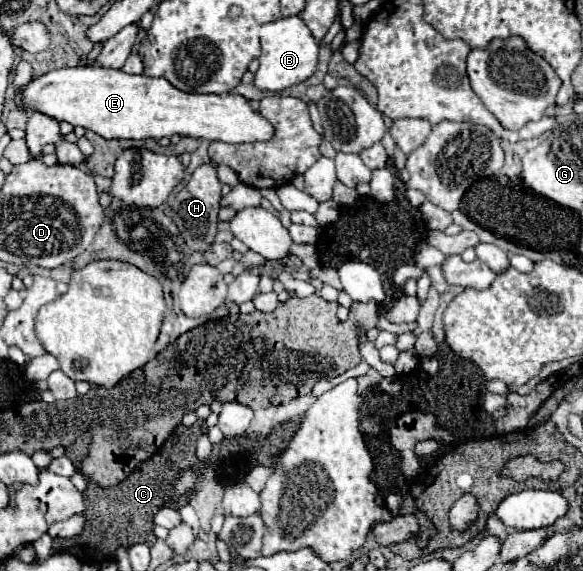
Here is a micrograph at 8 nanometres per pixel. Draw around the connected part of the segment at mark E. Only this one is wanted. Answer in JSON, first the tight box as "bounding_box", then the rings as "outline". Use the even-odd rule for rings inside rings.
{"bounding_box":[18,66,274,144],"outline":[[[76,66],[76,68],[60,68],[46,72],[42,76],[32,78],[22,90],[18,90],[20,106],[28,112],[42,112],[58,122],[70,122],[72,126],[82,126],[86,130],[96,132],[102,138],[156,138],[162,136],[192,136],[192,138],[204,138],[204,140],[220,140],[228,144],[240,144],[240,142],[256,142],[256,140],[268,140],[272,138],[274,130],[272,124],[248,104],[246,98],[238,94],[188,94],[182,90],[176,90],[166,78],[150,78],[150,76],[134,76],[126,74],[122,70],[102,68],[102,66]]]}

